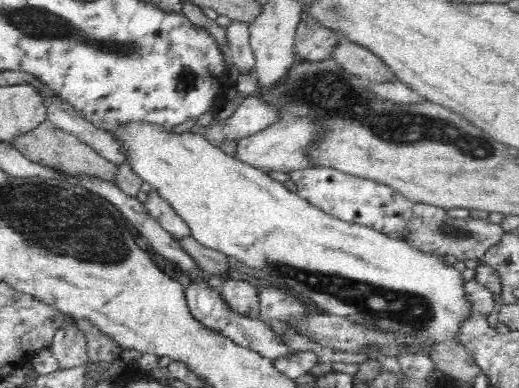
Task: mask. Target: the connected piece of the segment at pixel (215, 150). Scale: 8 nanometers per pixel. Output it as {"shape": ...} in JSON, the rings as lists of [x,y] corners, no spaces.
{"shape":[[[126,122],[120,124],[118,128],[114,128],[109,132],[111,138],[119,144],[121,153],[125,156],[125,163],[130,166],[131,172],[135,174],[140,180],[150,184],[151,188],[155,190],[157,196],[166,201],[178,213],[178,216],[190,227],[191,236],[194,237],[200,244],[208,248],[224,253],[226,256],[236,258],[240,263],[255,271],[262,270],[268,272],[262,278],[269,282],[275,288],[284,289],[285,292],[293,293],[301,299],[310,303],[315,309],[322,312],[330,313],[336,316],[348,316],[348,314],[364,314],[367,320],[386,320],[388,324],[380,324],[381,329],[385,329],[396,336],[407,336],[408,338],[417,338],[418,341],[433,340],[433,342],[442,341],[457,341],[462,336],[460,326],[462,322],[466,322],[472,314],[472,302],[468,299],[466,287],[464,286],[466,280],[462,276],[462,272],[458,268],[454,268],[451,264],[446,264],[441,254],[434,253],[434,251],[423,251],[415,246],[407,243],[404,238],[390,238],[388,234],[382,233],[369,226],[362,226],[355,222],[346,222],[339,218],[334,218],[326,211],[320,210],[318,207],[310,204],[305,198],[300,197],[298,193],[291,192],[284,186],[283,183],[270,178],[267,172],[254,168],[245,162],[239,161],[235,155],[230,155],[221,147],[210,143],[204,134],[188,132],[173,132],[172,129],[152,122]]]}

